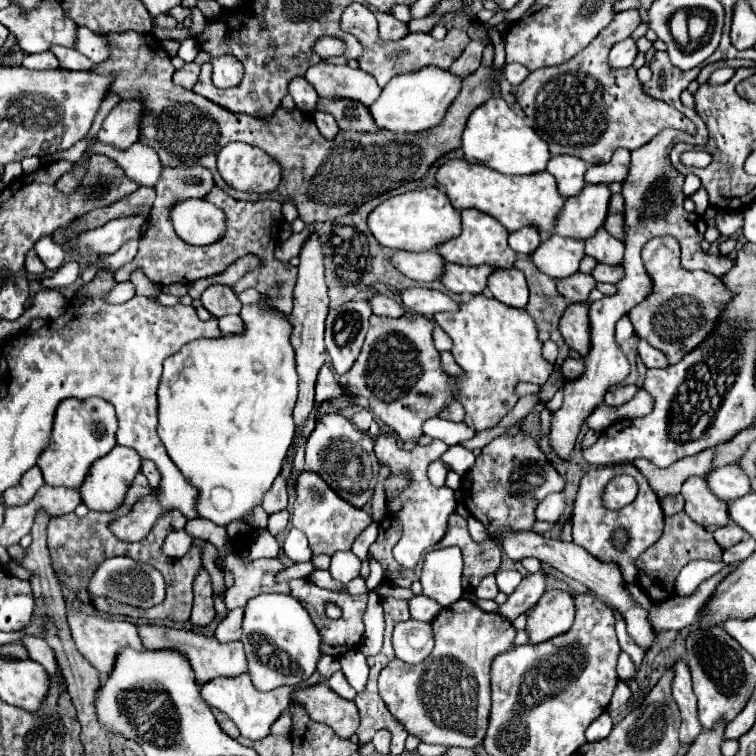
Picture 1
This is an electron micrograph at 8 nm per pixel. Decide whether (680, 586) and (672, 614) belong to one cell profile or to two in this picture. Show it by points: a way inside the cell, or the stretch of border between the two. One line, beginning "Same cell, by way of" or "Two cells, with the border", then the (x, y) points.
Two cells, with the border (674, 596), (684, 597), (693, 594), (702, 582), (717, 574), (717, 571), (724, 569), (727, 565)

